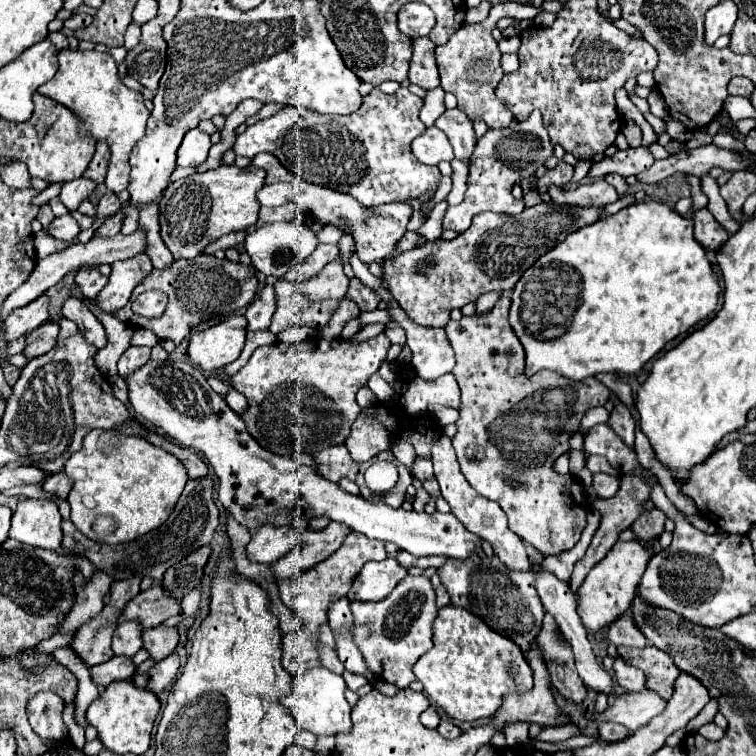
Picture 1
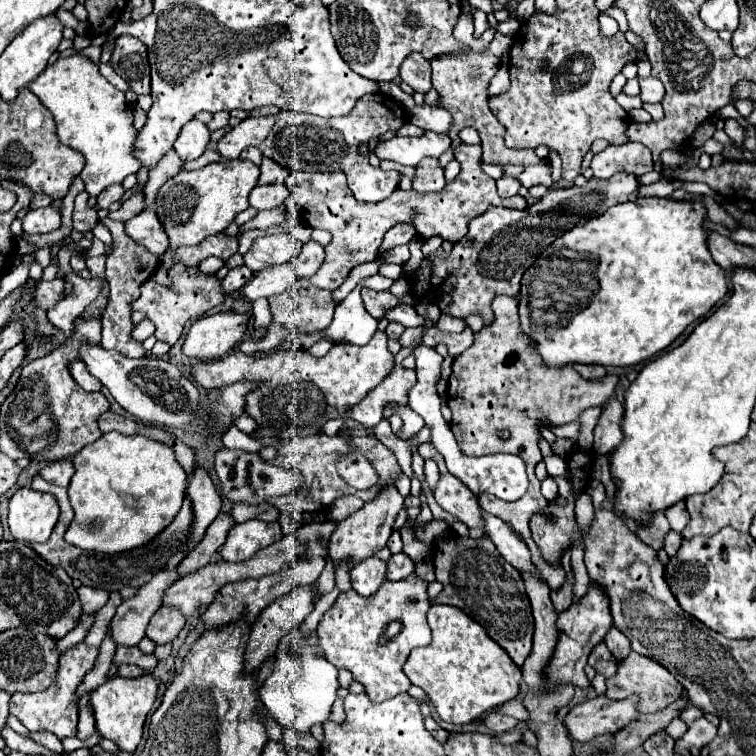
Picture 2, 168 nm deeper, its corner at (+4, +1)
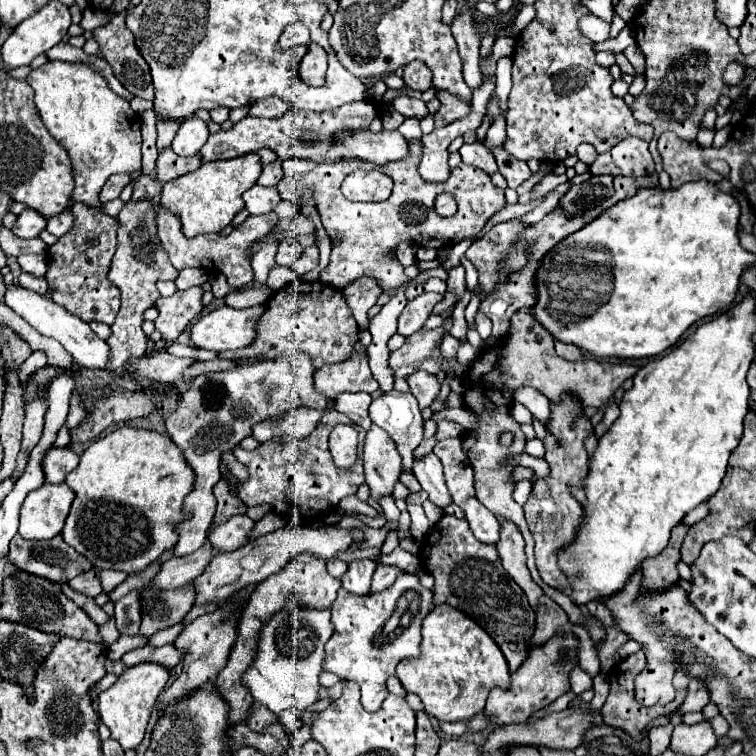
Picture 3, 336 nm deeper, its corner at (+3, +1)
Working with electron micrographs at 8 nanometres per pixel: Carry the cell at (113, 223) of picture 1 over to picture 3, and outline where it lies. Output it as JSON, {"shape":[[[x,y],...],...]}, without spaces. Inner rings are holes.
{"shape":[[[141,176],[135,182],[131,202],[135,202],[135,200],[151,200],[151,198],[155,198],[159,194],[161,194],[161,184],[153,176]]]}

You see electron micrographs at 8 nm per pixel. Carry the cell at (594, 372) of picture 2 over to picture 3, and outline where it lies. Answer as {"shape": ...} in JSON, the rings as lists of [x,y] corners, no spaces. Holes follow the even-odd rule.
{"shape":[[[555,340],[555,348],[557,348],[557,354],[559,354],[561,358],[569,360],[569,362],[575,362],[575,360],[581,360],[581,358],[583,358],[583,352],[581,352],[577,346],[571,346],[571,344],[567,346],[567,344]]]}

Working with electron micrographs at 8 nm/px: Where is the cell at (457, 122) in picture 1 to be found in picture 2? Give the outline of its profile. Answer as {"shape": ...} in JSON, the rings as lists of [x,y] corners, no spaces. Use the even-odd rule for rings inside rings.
{"shape":[[[414,106],[408,114],[408,120],[424,130],[448,132],[450,128],[450,112],[444,112],[440,106]]]}

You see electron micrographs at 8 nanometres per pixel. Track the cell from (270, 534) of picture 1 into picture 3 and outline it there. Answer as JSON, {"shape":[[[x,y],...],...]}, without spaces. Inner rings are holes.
{"shape":[[[247,514],[233,516],[225,524],[209,530],[209,542],[217,552],[233,552],[239,546],[251,542],[251,532],[255,528],[255,520]]]}

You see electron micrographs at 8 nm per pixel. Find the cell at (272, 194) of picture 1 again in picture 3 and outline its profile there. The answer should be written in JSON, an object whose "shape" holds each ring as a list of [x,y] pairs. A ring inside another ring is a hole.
{"shape":[[[255,184],[243,194],[243,200],[245,200],[245,208],[249,210],[249,214],[267,214],[281,202],[281,196],[275,186]]]}

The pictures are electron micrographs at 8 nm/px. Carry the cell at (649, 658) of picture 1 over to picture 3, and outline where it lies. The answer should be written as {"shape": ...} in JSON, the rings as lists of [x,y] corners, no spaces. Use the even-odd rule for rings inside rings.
{"shape":[[[639,650],[639,652],[635,652],[635,654],[631,654],[629,658],[625,658],[625,660],[621,660],[619,662],[619,666],[613,670],[613,674],[609,676],[609,684],[611,684],[611,692],[609,692],[609,696],[607,696],[607,700],[605,700],[605,704],[603,704],[603,708],[601,708],[601,712],[603,712],[603,720],[607,720],[607,724],[609,726],[619,726],[619,728],[623,728],[627,734],[631,734],[637,742],[639,742],[639,734],[641,734],[641,730],[645,728],[645,724],[649,724],[653,718],[657,718],[657,716],[663,716],[663,714],[671,714],[673,710],[677,710],[677,706],[683,702],[683,698],[685,698],[685,694],[677,694],[677,698],[673,700],[673,702],[669,702],[667,706],[653,706],[653,708],[645,708],[645,706],[639,706],[639,702],[635,700],[635,684],[633,684],[633,680],[635,680],[635,676],[645,668],[645,664],[647,664],[647,660],[645,660],[645,654]]]}

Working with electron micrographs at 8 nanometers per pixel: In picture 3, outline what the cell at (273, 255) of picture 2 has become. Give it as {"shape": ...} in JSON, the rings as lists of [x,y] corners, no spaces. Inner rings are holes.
{"shape":[[[287,238],[287,240],[281,240],[279,242],[279,250],[277,250],[277,264],[283,264],[283,266],[291,266],[297,256],[301,256],[303,248],[299,246],[299,242],[295,238]]]}

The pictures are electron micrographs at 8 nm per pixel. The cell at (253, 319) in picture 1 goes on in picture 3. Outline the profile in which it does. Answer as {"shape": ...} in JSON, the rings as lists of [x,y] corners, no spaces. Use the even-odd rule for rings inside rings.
{"shape":[[[275,238],[271,244],[265,244],[265,246],[251,258],[251,266],[253,266],[253,274],[255,274],[255,280],[253,280],[253,282],[259,282],[259,284],[265,284],[265,282],[267,282],[271,268],[277,266],[277,264],[275,264],[277,244],[279,244],[279,240]]]}

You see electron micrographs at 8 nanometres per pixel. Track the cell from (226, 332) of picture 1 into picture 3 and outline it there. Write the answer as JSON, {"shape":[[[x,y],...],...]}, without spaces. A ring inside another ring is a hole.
{"shape":[[[263,304],[245,310],[229,306],[217,308],[191,326],[191,342],[197,348],[215,352],[243,348],[255,338],[255,322],[263,310]]]}

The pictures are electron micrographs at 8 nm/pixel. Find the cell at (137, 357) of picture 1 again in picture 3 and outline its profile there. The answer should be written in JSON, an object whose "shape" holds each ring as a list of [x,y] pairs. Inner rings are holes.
{"shape":[[[141,200],[141,202],[127,202],[117,216],[119,232],[117,232],[117,252],[111,260],[109,280],[121,290],[121,308],[111,324],[111,336],[107,344],[111,346],[111,362],[113,370],[121,370],[127,362],[143,358],[147,352],[147,336],[141,330],[143,312],[153,306],[159,298],[159,290],[155,288],[157,280],[175,280],[177,270],[169,262],[165,250],[159,244],[157,228],[155,228],[155,210],[159,208],[157,200]]]}

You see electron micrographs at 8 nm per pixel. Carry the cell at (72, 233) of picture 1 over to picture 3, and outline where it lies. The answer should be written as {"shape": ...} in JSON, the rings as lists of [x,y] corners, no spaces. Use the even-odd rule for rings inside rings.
{"shape":[[[27,208],[19,214],[11,232],[19,238],[37,238],[45,226],[47,220],[43,220],[43,216],[39,216],[33,208]]]}

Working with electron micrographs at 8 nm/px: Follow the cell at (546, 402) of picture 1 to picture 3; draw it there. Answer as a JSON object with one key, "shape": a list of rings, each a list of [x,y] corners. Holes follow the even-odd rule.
{"shape":[[[521,308],[519,312],[515,312],[515,316],[511,316],[509,332],[503,338],[499,338],[493,346],[487,346],[485,350],[481,350],[479,356],[475,358],[475,362],[469,366],[467,376],[461,378],[461,384],[465,386],[463,404],[479,422],[477,430],[465,430],[461,436],[463,452],[467,454],[467,458],[471,460],[473,468],[475,468],[477,498],[481,500],[481,504],[485,504],[485,508],[489,508],[501,520],[511,520],[517,524],[517,528],[521,530],[521,534],[525,538],[527,568],[531,572],[531,578],[543,588],[543,592],[549,598],[553,598],[567,612],[567,616],[573,624],[577,624],[577,622],[587,624],[591,628],[593,640],[605,638],[605,628],[597,620],[585,618],[581,614],[581,610],[575,604],[571,604],[571,598],[567,594],[547,586],[537,572],[535,558],[533,558],[533,538],[527,528],[521,506],[513,500],[513,488],[517,484],[517,482],[513,482],[515,466],[509,466],[509,464],[503,466],[503,462],[509,462],[511,456],[523,454],[525,442],[527,442],[527,438],[521,432],[521,424],[511,416],[511,404],[513,404],[513,392],[517,388],[533,386],[539,392],[543,392],[551,402],[561,400],[563,394],[571,392],[571,396],[575,396],[575,400],[579,400],[579,404],[583,404],[583,408],[589,408],[589,406],[603,408],[609,402],[609,398],[615,394],[615,390],[627,378],[635,376],[635,372],[637,372],[637,366],[633,366],[633,364],[611,364],[611,362],[601,362],[601,360],[593,360],[593,358],[585,358],[579,362],[563,360],[561,356],[557,356],[551,336],[547,336],[547,332],[543,332],[541,324],[535,322],[535,318],[531,318],[527,308],[525,310]],[[505,430],[513,430],[513,434],[515,434],[515,440],[511,446],[499,444],[499,434]]]}

